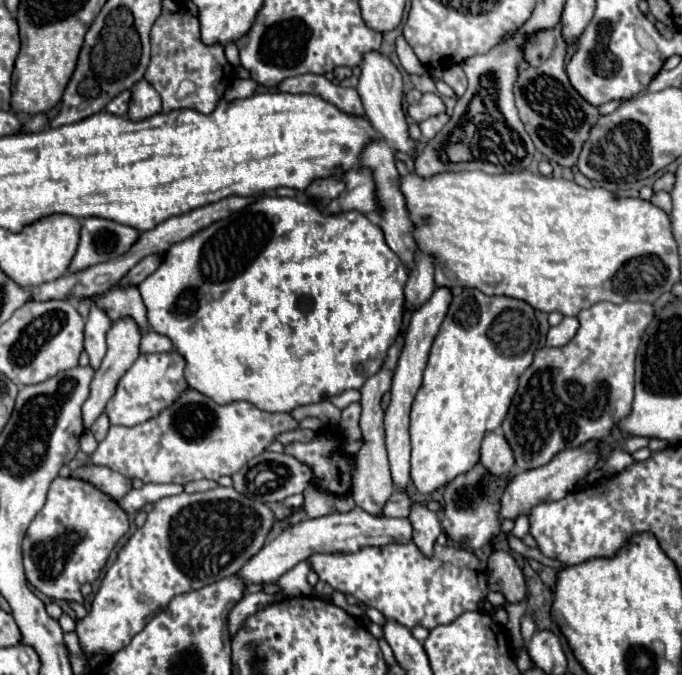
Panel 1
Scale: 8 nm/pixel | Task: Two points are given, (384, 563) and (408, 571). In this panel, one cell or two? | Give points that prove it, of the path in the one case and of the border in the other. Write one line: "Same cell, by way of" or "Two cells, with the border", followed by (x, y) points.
Same cell, by way of (396, 570)

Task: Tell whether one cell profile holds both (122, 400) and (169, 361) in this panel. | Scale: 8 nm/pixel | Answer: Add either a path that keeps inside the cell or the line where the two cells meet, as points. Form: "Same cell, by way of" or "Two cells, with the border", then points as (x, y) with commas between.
Same cell, by way of (134, 400), (167, 361)

